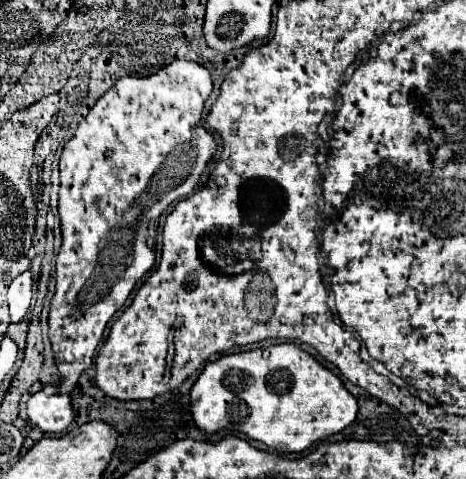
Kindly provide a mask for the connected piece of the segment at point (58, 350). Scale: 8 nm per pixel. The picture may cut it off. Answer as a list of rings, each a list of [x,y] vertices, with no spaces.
[[[184,59],[172,61],[170,65],[162,67],[152,77],[122,77],[122,79],[116,81],[116,85],[112,89],[108,89],[108,93],[104,93],[98,99],[98,103],[90,109],[88,117],[78,125],[76,135],[64,145],[64,151],[62,151],[62,157],[60,157],[60,201],[58,201],[60,203],[60,221],[62,221],[62,247],[60,247],[60,253],[58,253],[58,259],[56,259],[56,293],[54,293],[54,299],[50,303],[50,319],[48,319],[48,325],[50,325],[48,337],[50,337],[50,343],[52,343],[56,365],[58,365],[58,369],[62,373],[62,381],[58,385],[48,385],[42,391],[30,395],[30,399],[26,403],[30,423],[40,427],[46,433],[62,433],[72,423],[74,411],[72,411],[72,403],[70,403],[70,391],[76,387],[76,381],[82,375],[82,371],[86,371],[94,363],[94,353],[96,353],[96,347],[98,347],[98,343],[102,339],[106,323],[114,317],[114,313],[118,309],[122,309],[122,305],[126,303],[126,299],[132,293],[134,285],[142,279],[142,275],[152,269],[154,251],[156,251],[156,241],[154,241],[156,239],[156,229],[154,229],[152,223],[158,225],[158,219],[160,219],[162,211],[170,203],[174,203],[174,201],[178,201],[184,195],[190,195],[194,191],[206,163],[210,161],[212,153],[216,151],[214,137],[202,125],[202,109],[204,109],[204,101],[210,97],[210,93],[212,93],[212,77],[210,77],[208,69],[202,67],[200,63],[184,61]]]

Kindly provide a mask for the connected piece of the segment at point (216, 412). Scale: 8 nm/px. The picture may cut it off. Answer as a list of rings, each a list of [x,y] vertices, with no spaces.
[[[294,343],[270,345],[266,349],[254,349],[236,355],[224,355],[204,367],[190,391],[190,413],[194,425],[206,435],[220,431],[244,433],[250,439],[262,441],[278,453],[300,453],[342,429],[346,429],[358,413],[356,399],[346,391],[342,381],[322,367],[312,355],[302,351]]]

